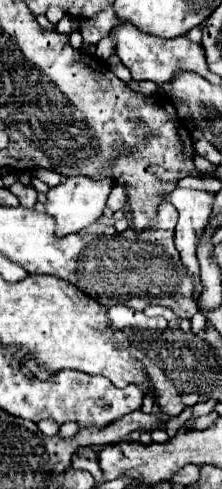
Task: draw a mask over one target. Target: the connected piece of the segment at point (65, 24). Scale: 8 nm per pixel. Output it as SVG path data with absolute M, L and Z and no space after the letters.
M65 16L65 18L61 18L59 22L57 22L57 32L61 32L61 34L65 34L65 36L69 36L71 32L75 32L79 28L79 20L73 20L71 16Z

